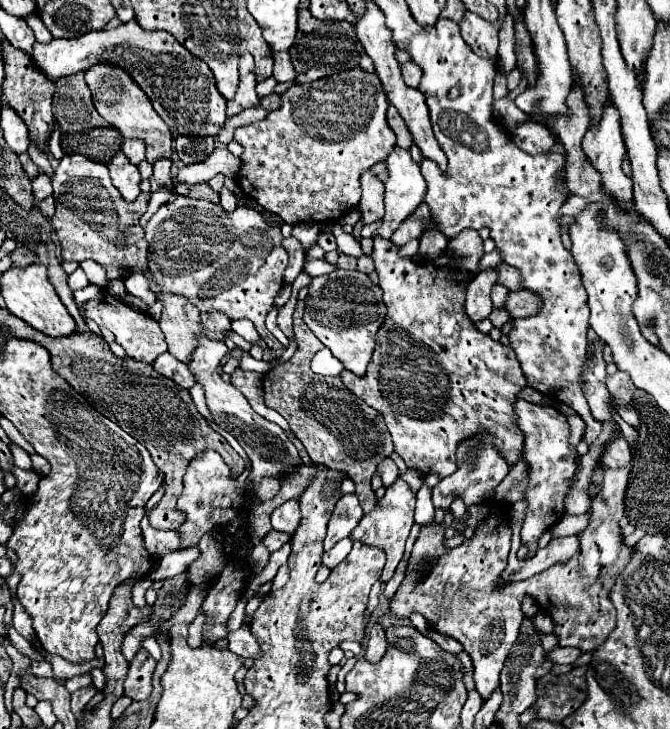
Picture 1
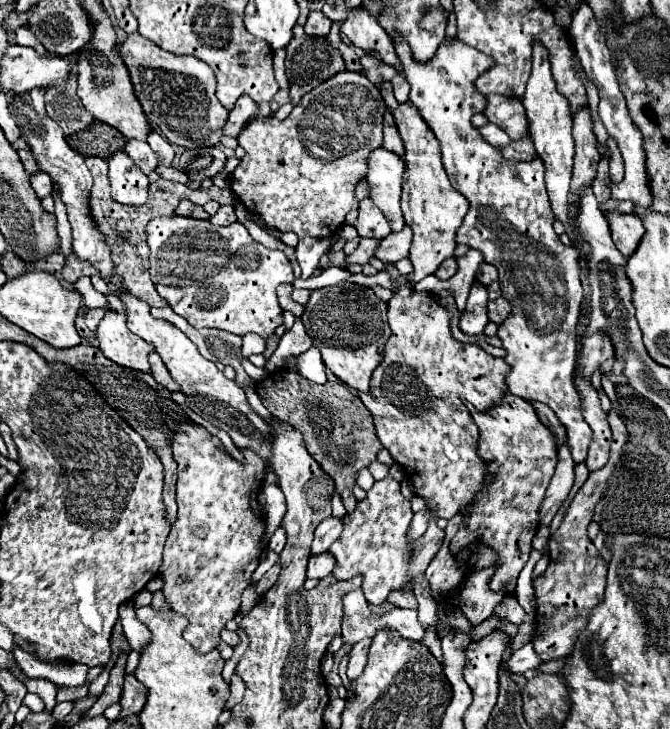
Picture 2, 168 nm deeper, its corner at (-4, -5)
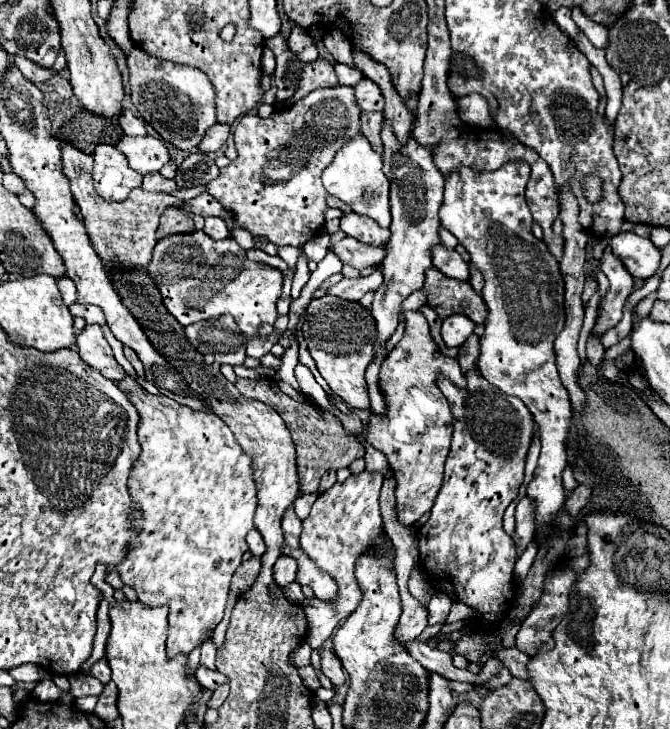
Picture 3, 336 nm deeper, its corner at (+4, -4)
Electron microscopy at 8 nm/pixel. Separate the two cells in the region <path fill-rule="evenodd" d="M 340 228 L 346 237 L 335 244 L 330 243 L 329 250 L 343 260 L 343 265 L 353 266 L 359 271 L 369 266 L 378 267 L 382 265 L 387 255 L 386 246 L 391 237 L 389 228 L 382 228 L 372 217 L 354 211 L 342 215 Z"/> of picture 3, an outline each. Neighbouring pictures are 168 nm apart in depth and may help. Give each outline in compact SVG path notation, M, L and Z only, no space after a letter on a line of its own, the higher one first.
M354 211L342 215L340 228L346 236L370 245L388 243L391 237L389 228L382 228L372 217Z
M346 236L337 243L330 243L330 252L336 253L343 260L343 265L353 266L356 270L378 267L387 255L387 243L370 245Z

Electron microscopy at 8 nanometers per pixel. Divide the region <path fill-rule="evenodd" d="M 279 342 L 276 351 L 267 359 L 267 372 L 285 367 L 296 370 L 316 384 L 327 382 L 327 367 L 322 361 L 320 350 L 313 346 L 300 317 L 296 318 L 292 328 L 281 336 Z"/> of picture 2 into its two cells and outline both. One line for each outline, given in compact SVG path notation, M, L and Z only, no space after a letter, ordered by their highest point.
M296 318L292 328L286 331L278 343L278 348L274 351L270 359L267 359L265 370L273 372L284 367L284 360L287 357L301 355L313 346L312 339L306 333L305 325L301 318Z
M312 346L301 355L287 357L284 360L284 367L296 370L304 378L316 384L324 384L324 382L327 382L327 367L324 365L320 350L317 347Z

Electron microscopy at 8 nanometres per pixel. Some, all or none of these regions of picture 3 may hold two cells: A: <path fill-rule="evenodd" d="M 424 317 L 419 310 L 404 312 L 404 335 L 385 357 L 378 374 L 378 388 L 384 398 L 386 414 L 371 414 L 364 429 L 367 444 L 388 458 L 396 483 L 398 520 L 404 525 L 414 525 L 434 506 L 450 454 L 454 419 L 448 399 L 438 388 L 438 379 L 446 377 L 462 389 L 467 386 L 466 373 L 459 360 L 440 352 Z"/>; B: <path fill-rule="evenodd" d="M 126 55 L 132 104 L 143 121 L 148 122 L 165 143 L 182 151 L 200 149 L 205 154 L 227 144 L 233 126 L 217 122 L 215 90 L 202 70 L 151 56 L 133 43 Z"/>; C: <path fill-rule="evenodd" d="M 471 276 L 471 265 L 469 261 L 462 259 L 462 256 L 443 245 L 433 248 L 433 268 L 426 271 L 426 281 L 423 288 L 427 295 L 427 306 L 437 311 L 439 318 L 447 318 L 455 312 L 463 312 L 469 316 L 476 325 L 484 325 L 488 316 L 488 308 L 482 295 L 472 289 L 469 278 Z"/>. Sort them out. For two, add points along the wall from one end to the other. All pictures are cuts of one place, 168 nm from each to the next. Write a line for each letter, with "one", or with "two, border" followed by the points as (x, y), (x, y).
A: one
B: two, border (217, 122), (205, 133), (198, 147)
C: two, border (433, 267), (449, 277), (468, 282)

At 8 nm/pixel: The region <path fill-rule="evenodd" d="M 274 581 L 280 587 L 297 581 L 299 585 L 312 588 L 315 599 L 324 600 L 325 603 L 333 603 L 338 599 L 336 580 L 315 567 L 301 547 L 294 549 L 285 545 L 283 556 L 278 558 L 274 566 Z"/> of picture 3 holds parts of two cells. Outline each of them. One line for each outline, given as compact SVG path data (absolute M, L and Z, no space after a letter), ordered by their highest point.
M285 545L283 555L294 557L298 562L297 582L299 585L312 588L315 599L324 600L325 603L337 601L339 594L338 583L330 575L326 575L321 568L315 567L315 564L308 559L301 547L294 549Z
M283 555L278 558L274 566L274 581L280 587L287 586L287 584L297 581L298 570L299 565L295 558Z

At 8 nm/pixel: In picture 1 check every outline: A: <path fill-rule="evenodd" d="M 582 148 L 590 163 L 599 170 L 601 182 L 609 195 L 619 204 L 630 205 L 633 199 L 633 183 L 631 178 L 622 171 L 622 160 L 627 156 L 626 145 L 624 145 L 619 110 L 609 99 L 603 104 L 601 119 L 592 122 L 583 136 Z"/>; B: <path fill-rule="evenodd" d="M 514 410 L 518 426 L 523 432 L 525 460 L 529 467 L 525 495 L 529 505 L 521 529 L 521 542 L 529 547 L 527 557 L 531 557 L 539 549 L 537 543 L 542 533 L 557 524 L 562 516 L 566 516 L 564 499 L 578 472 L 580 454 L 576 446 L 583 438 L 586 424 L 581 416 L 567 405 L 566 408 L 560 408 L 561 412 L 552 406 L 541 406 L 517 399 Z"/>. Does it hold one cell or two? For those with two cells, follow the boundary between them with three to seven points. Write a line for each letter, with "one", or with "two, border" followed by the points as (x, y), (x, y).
A: one
B: two, border (562, 411), (568, 422), (568, 440), (575, 447)

